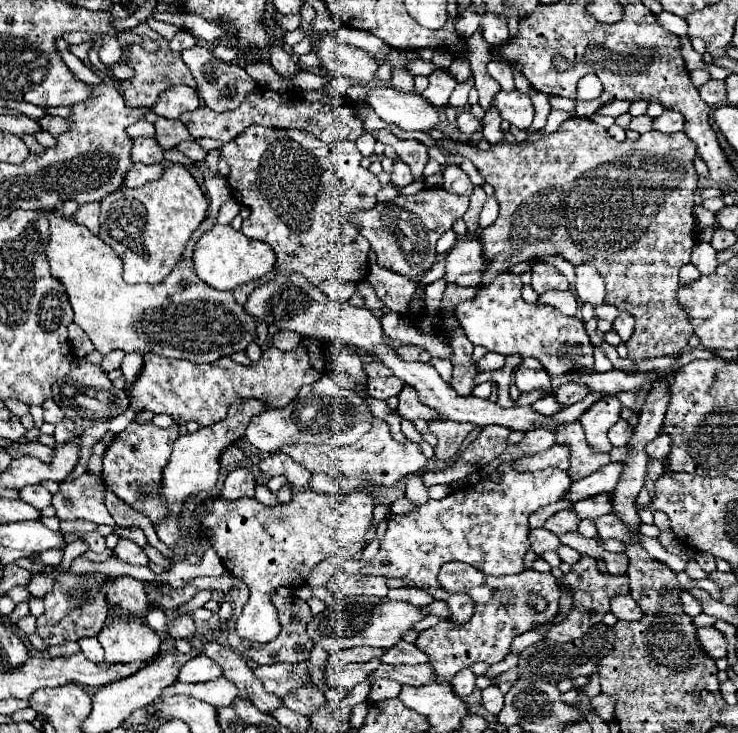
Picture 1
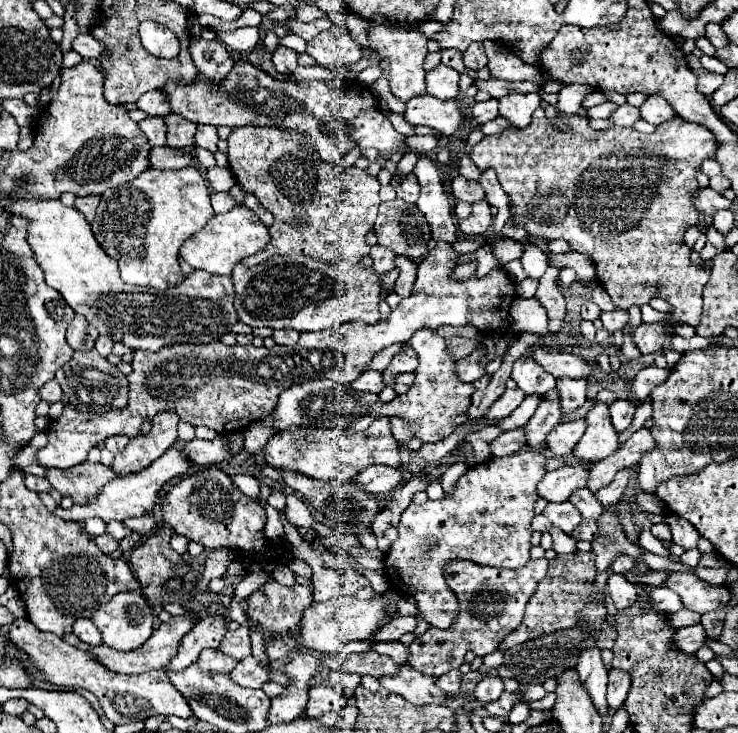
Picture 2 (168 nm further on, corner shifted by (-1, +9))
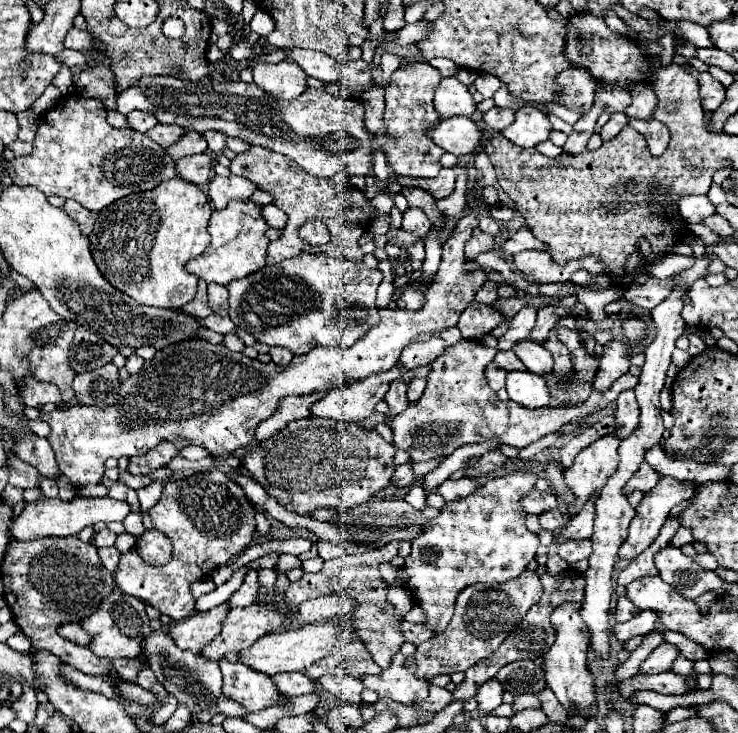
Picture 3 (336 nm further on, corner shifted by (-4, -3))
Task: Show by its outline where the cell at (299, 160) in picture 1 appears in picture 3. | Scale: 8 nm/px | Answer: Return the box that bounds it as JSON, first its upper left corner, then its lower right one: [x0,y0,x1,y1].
[231,146,375,266]

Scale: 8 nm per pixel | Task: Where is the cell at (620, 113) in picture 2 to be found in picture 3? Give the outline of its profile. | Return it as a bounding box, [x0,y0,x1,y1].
[601,112,629,140]

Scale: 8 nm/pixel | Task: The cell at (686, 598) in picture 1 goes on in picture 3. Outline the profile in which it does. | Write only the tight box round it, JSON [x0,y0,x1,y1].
[613,610,659,642]

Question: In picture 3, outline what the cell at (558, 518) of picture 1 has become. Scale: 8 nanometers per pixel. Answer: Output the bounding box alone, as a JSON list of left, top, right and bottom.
[539,510,569,532]

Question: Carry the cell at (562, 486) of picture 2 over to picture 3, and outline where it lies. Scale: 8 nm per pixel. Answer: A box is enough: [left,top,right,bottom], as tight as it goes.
[521,490,559,514]

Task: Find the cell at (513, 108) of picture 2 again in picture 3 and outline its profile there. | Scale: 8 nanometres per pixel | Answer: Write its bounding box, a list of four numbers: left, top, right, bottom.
[503,106,551,148]

